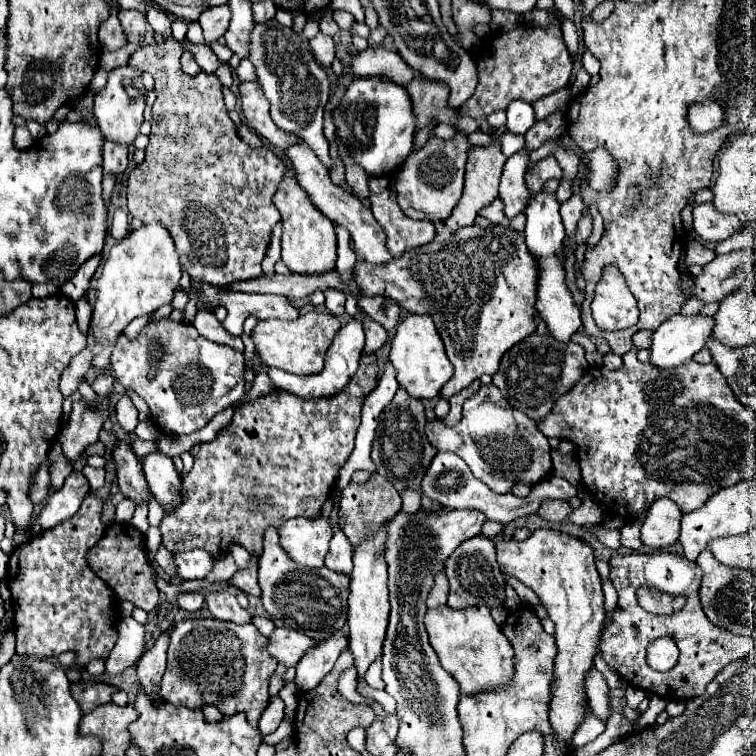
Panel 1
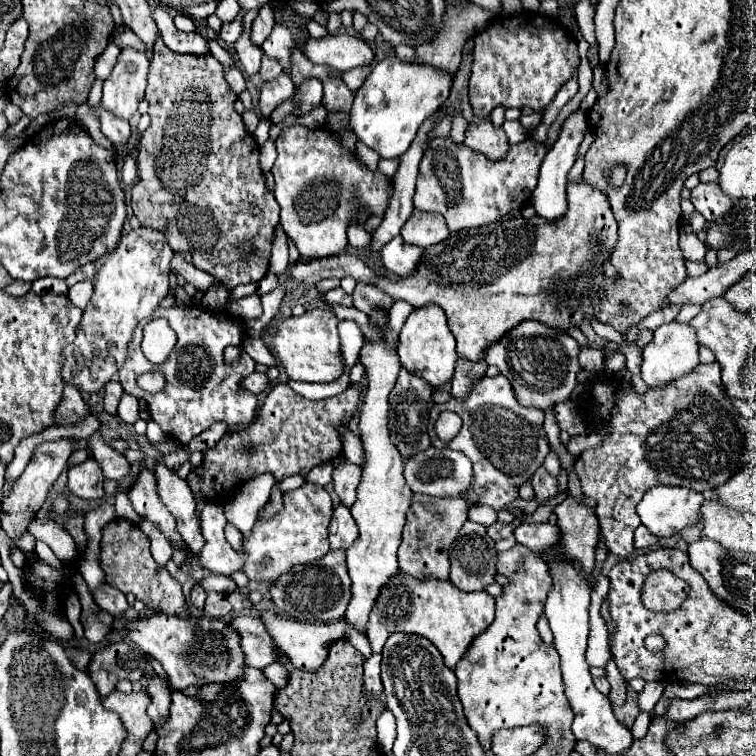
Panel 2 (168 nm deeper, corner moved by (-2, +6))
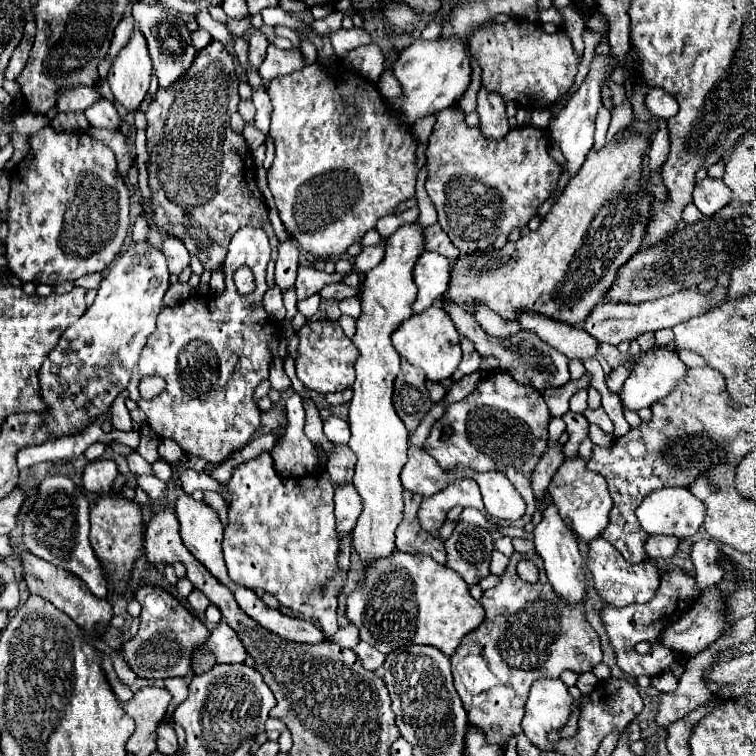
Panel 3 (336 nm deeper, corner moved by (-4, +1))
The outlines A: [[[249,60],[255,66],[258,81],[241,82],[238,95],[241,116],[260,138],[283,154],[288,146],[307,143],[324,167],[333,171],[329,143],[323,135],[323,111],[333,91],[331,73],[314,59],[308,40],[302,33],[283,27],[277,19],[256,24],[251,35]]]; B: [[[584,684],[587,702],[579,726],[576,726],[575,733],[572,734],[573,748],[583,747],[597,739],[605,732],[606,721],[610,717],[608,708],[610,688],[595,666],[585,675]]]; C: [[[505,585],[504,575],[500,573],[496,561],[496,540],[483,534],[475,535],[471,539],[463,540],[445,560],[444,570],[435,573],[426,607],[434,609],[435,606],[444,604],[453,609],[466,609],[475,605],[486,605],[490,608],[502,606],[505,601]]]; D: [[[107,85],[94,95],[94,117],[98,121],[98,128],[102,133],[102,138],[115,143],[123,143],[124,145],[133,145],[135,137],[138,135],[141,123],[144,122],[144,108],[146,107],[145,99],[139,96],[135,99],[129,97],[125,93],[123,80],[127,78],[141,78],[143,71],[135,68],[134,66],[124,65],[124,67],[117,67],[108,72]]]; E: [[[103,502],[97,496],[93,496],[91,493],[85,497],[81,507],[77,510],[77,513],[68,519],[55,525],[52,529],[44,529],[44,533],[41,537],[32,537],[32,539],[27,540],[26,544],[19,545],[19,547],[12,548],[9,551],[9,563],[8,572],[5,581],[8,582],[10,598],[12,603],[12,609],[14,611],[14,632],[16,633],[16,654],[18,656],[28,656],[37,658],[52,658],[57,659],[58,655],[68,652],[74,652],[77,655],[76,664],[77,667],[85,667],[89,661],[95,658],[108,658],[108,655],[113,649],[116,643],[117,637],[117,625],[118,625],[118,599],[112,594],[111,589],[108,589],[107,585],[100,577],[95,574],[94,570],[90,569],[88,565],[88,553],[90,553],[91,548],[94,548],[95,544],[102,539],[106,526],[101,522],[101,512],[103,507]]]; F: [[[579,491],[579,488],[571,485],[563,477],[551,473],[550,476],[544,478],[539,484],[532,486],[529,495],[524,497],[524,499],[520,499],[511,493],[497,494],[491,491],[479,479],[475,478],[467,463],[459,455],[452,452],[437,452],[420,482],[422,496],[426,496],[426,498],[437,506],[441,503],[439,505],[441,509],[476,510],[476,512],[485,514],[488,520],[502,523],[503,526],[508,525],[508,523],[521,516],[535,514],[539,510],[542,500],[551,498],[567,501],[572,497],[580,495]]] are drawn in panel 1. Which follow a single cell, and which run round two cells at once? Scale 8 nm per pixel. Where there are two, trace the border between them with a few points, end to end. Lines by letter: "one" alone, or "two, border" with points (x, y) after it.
A: two, border (258, 81), (268, 101), (269, 115), (272, 122), (280, 130), (293, 132), (304, 141)
B: two, border (587, 701), (590, 709), (605, 721)
C: two, border (444, 570), (443, 572), (448, 582), (446, 603)
D: one
E: one
F: one

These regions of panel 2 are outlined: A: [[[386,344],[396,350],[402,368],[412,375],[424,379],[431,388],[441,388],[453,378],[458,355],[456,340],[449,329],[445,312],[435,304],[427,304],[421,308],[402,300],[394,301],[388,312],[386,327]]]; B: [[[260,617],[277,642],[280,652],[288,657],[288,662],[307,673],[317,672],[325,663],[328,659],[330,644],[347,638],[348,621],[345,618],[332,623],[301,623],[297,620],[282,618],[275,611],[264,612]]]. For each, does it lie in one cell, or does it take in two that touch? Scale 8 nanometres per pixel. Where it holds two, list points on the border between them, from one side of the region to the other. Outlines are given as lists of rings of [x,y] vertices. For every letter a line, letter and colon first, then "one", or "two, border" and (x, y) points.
A: two, border (414, 308), (404, 320), (399, 331), (396, 349)
B: one

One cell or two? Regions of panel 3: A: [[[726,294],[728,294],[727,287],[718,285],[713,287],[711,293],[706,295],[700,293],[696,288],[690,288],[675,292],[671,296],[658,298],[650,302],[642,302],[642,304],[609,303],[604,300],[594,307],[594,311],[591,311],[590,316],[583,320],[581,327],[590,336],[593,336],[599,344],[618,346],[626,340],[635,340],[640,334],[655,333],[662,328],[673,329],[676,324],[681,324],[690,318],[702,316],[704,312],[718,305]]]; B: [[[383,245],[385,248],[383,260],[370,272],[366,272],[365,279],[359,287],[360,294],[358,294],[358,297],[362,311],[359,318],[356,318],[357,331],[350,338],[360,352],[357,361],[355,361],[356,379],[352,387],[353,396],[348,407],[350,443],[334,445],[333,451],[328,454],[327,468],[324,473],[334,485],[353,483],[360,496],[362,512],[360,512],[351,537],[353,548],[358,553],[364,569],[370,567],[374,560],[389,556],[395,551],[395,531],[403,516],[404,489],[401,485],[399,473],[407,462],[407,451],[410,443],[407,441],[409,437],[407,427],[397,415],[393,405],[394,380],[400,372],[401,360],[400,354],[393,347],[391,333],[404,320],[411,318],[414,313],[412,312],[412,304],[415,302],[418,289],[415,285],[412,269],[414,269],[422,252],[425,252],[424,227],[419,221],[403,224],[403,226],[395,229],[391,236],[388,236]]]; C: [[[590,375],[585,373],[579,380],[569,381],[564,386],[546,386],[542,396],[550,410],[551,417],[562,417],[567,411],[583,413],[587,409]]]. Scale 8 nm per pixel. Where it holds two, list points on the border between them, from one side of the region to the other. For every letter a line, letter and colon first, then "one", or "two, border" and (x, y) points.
A: one
B: two, border (349, 444), (350, 449), (355, 454), (352, 482)
C: two, border (587, 389), (579, 388), (568, 399), (569, 409)

